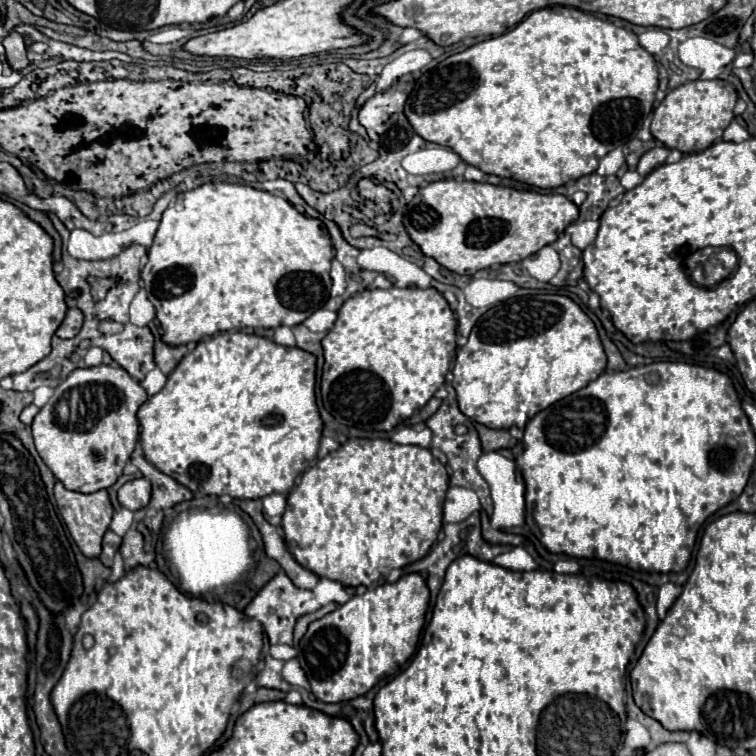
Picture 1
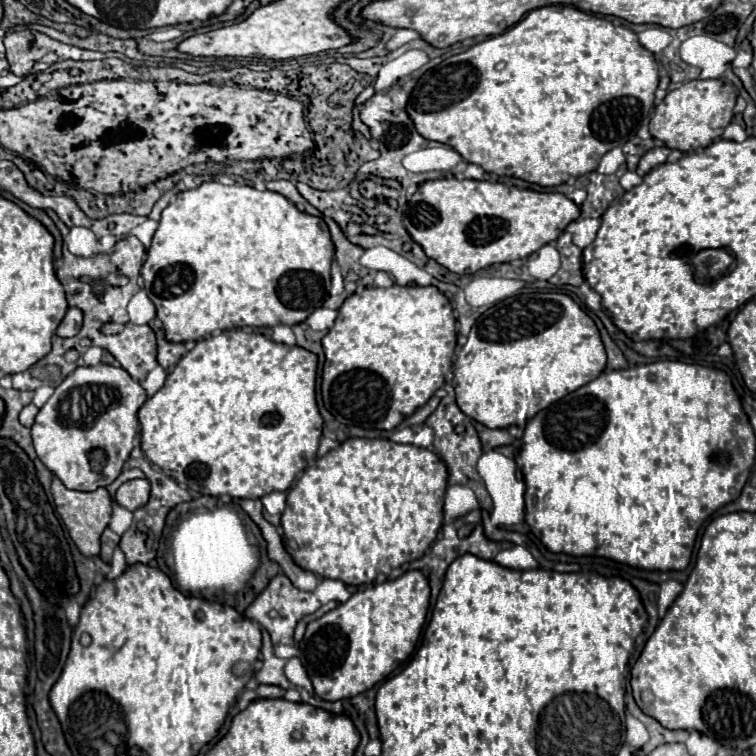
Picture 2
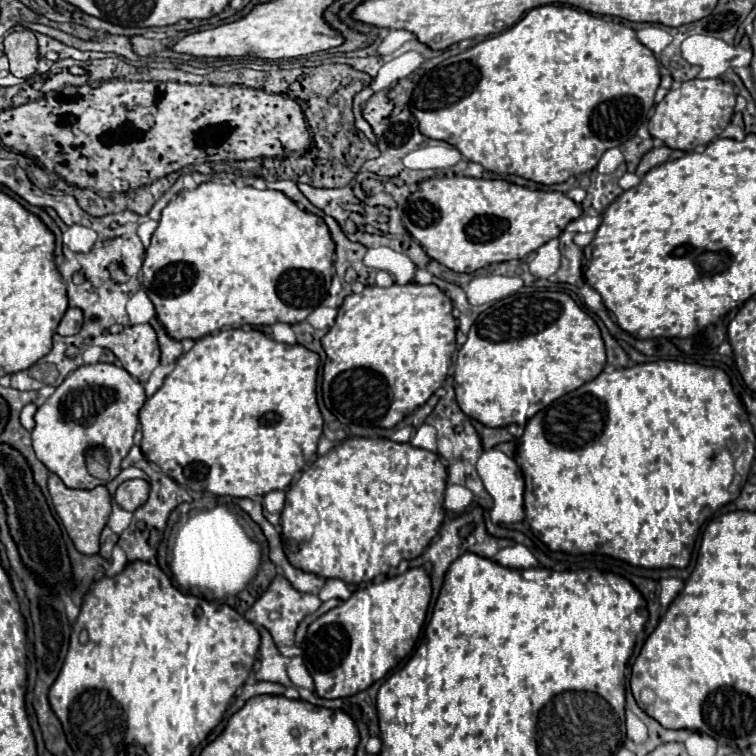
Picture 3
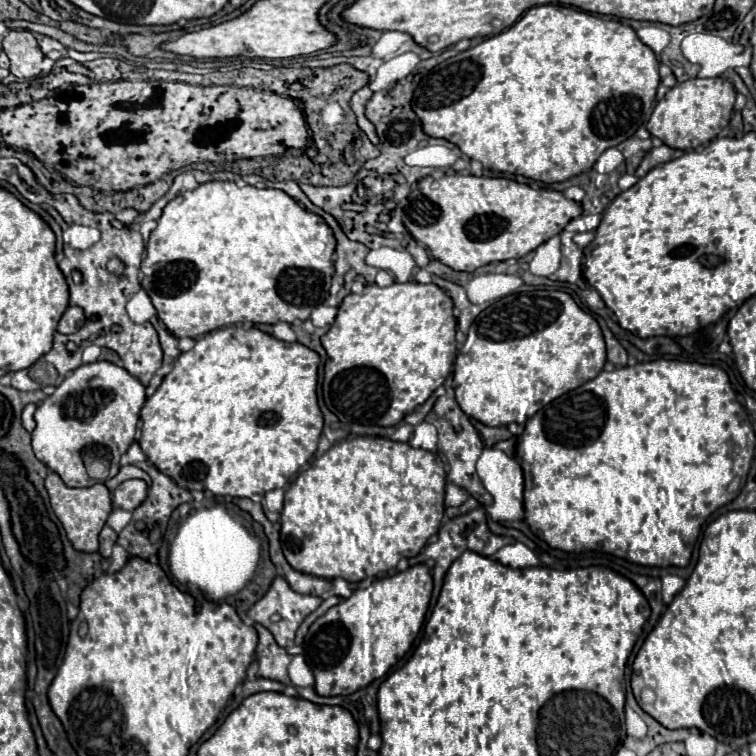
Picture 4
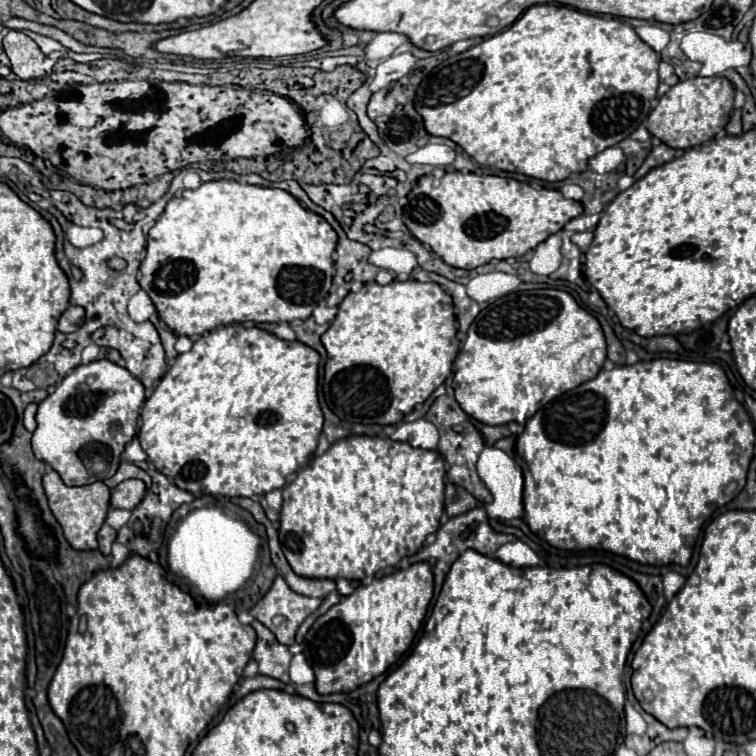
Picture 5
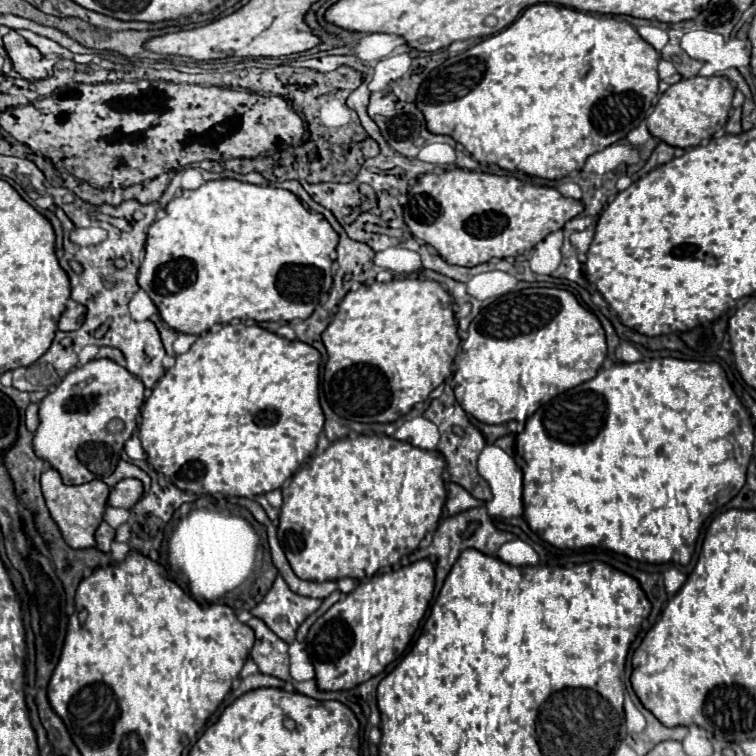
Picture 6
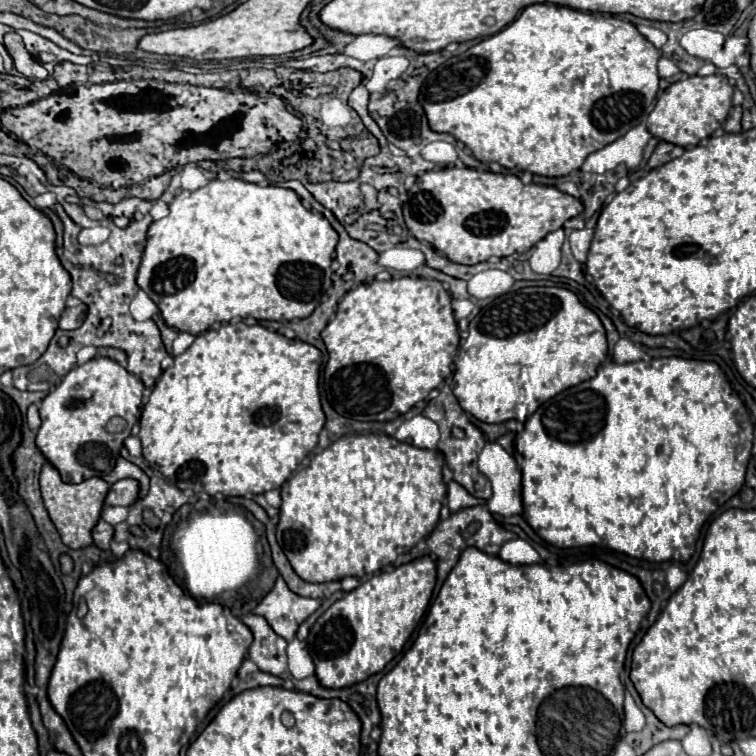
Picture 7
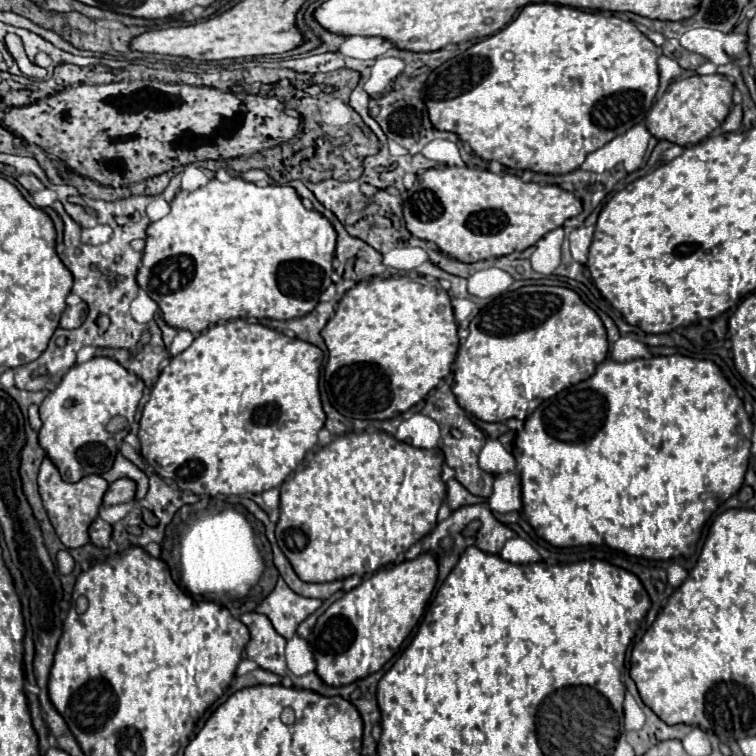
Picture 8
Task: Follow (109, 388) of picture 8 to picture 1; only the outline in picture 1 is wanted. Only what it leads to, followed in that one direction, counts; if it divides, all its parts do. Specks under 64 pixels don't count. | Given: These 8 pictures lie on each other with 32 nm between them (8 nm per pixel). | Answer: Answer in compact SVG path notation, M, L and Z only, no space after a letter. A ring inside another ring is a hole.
M114 366L76 368L56 386L48 404L34 416L32 436L36 450L68 490L92 494L110 488L122 476L136 448L140 436L136 412L146 400L146 390L124 370L114 378Z

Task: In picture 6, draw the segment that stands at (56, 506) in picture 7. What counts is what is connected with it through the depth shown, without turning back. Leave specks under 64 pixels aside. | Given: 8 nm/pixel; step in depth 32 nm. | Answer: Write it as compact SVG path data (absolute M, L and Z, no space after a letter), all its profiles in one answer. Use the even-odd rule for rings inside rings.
M50 468L42 474L42 492L46 498L46 506L52 514L52 518L56 520L56 524L60 526L62 536L68 542L68 546L94 548L96 546L94 534L96 534L100 522L104 520L104 510L108 506L110 488L102 480L92 480L92 482L86 482L80 486L68 486L62 482L60 474Z

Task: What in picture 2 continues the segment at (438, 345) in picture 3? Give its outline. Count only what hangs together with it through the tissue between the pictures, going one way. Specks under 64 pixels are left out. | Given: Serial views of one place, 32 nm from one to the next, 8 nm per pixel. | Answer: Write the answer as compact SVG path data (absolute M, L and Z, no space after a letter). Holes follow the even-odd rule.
M436 286L364 288L362 294L346 298L332 330L322 338L322 346L326 354L322 370L322 400L326 410L346 426L394 430L444 384L456 350L456 318L448 298Z

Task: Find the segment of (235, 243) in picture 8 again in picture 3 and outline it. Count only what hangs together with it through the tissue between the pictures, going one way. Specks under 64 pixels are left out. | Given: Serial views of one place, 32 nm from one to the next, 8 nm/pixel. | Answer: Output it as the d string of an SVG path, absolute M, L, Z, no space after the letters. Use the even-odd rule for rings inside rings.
M204 182L194 190L184 190L178 194L176 200L172 200L164 210L162 218L158 222L156 232L152 234L150 248L146 250L146 258L142 264L142 286L148 292L148 298L156 306L156 316L164 324L168 336L172 340L198 340L202 336L208 336L222 328L238 328L238 326L272 326L276 322L296 324L310 316L314 308L318 308L330 290L332 280L332 256L334 256L334 242L330 236L330 230L326 222L310 212L300 210L288 196L276 190L256 190L254 186L236 186L236 184L222 184L222 182Z

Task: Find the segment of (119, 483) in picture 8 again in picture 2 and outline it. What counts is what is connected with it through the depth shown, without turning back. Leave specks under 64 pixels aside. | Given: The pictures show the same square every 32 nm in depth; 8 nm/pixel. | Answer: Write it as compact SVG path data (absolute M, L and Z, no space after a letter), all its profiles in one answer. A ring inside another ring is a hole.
M128 480L116 492L116 502L122 508L128 508L132 512L136 508L142 508L144 504L148 504L148 498L150 498L150 482L148 480Z

